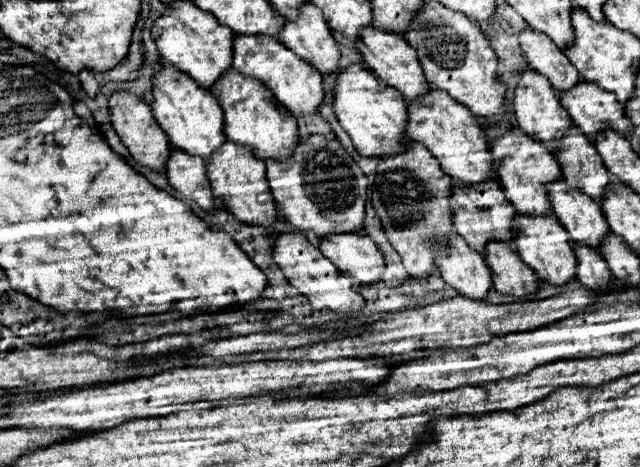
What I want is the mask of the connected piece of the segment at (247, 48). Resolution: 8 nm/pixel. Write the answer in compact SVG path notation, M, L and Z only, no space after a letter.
M239 35L233 41L233 67L257 81L261 81L273 97L295 117L303 115L313 115L319 113L319 107L323 103L323 83L321 75L315 67L293 55L283 43L277 39L267 39L267 37L251 37L251 35Z

